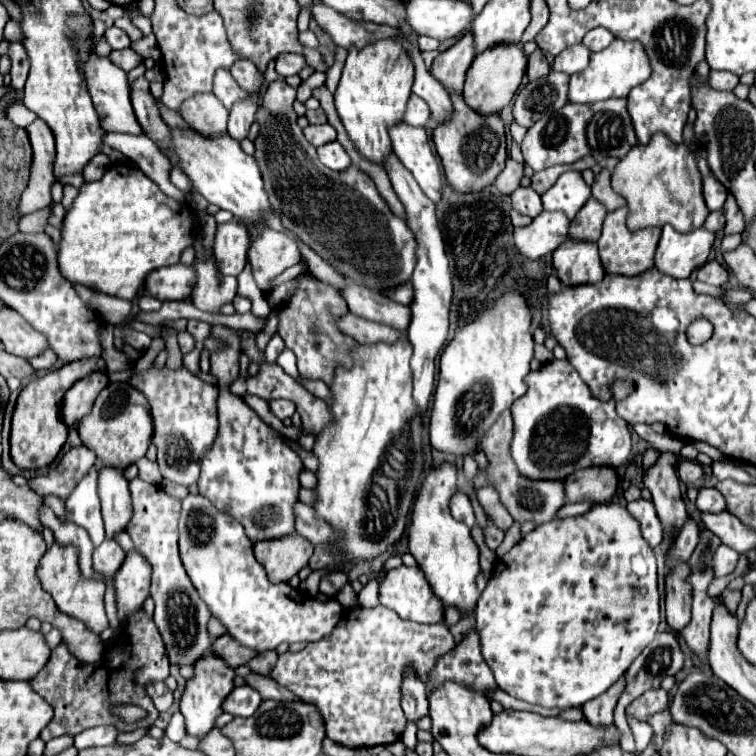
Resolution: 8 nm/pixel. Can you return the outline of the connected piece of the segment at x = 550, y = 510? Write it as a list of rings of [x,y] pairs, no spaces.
[[[505,410],[495,424],[485,432],[481,440],[481,448],[487,454],[487,468],[479,468],[479,474],[475,478],[475,490],[479,490],[485,484],[491,484],[499,492],[501,504],[507,508],[507,512],[513,516],[515,522],[535,522],[537,526],[543,522],[549,522],[557,516],[557,510],[565,504],[565,492],[563,482],[559,480],[529,480],[517,472],[517,466],[511,458],[511,440],[513,440],[513,420],[511,412]]]

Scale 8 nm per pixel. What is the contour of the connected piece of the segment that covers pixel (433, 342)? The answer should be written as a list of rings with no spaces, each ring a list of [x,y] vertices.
[[[391,152],[389,156],[385,156],[383,166],[387,168],[389,180],[399,196],[399,200],[403,202],[405,210],[407,210],[407,224],[413,230],[419,250],[417,250],[417,266],[413,272],[413,288],[415,288],[415,300],[411,304],[411,324],[407,328],[409,334],[409,342],[413,346],[413,356],[411,356],[411,370],[413,370],[413,400],[419,408],[421,414],[425,414],[427,410],[427,402],[433,394],[433,382],[435,382],[435,356],[441,350],[441,346],[447,340],[447,332],[449,332],[449,308],[451,308],[451,298],[453,298],[453,282],[451,282],[451,274],[449,274],[449,260],[445,256],[445,246],[443,246],[443,238],[437,226],[437,218],[435,218],[435,204],[423,194],[423,190],[419,188],[419,184],[415,182],[415,178],[411,176],[411,172],[399,164],[397,156]]]

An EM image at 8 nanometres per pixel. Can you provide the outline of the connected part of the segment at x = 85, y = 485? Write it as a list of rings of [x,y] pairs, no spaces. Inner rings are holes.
[[[93,466],[65,502],[67,520],[85,528],[95,546],[99,546],[105,538],[101,504],[97,496],[97,478],[99,478],[99,470]]]

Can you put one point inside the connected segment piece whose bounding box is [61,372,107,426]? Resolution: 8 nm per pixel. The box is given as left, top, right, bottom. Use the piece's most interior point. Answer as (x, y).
(78, 402)

